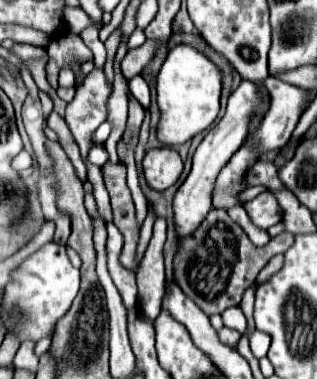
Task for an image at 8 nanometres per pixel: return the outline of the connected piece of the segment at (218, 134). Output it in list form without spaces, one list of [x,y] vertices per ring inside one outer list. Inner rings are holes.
[[[241,82],[241,86],[229,96],[227,102],[227,112],[219,120],[215,128],[209,130],[209,134],[203,138],[203,142],[197,146],[193,154],[193,168],[187,176],[187,180],[179,186],[175,198],[173,198],[173,222],[175,222],[175,234],[177,234],[177,244],[187,238],[191,232],[199,228],[199,224],[205,220],[207,212],[211,210],[211,192],[215,186],[215,178],[221,172],[221,168],[229,162],[233,152],[241,148],[241,142],[247,136],[247,126],[251,116],[255,114],[255,108],[261,104],[261,94],[251,82]]]

